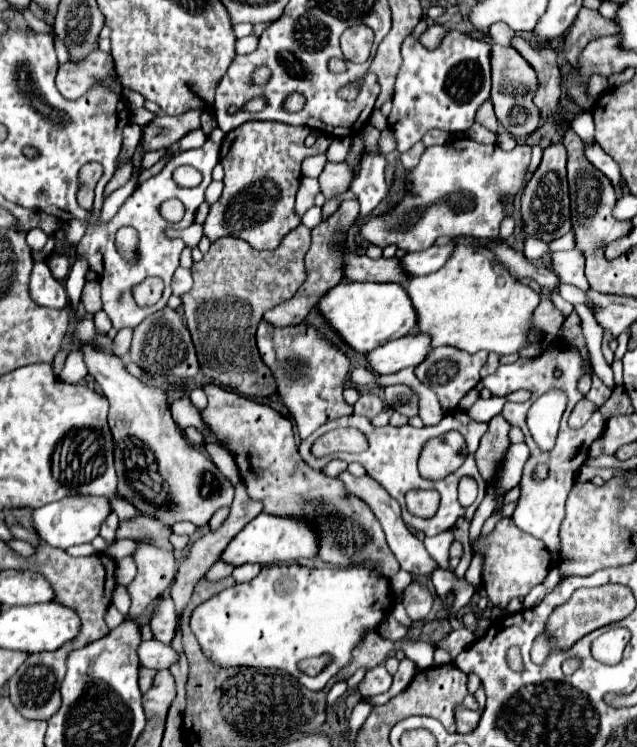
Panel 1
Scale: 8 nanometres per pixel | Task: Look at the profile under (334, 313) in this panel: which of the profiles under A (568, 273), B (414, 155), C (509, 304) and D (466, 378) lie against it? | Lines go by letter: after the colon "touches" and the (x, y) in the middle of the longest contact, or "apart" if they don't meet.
A: apart
B: apart
C: touches (412, 306)
D: apart

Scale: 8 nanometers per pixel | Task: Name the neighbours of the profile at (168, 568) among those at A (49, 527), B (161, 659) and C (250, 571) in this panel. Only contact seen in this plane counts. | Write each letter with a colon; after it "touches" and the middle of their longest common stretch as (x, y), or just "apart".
A: apart
B: apart
C: apart

